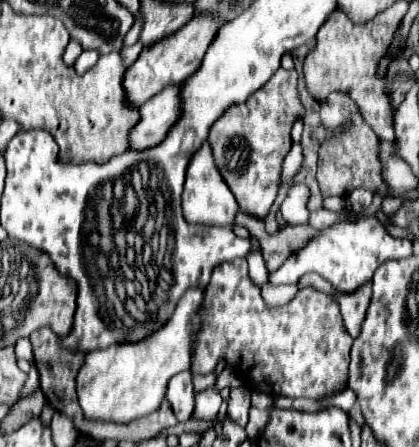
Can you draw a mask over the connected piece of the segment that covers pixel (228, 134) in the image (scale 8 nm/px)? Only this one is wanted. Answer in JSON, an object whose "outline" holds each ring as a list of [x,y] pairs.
{"outline":[[[278,69],[266,87],[254,91],[246,103],[228,107],[224,115],[210,127],[208,143],[212,145],[216,165],[234,193],[240,211],[264,219],[272,207],[282,175],[282,161],[292,147],[290,129],[298,119],[304,119],[296,87],[296,71]]]}

